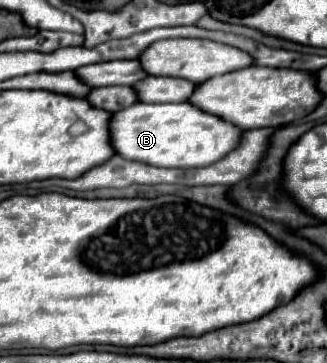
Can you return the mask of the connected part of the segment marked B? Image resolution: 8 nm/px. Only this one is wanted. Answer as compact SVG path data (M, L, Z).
M136 103L110 117L110 145L128 161L154 167L202 167L222 159L240 141L240 129L188 103Z

